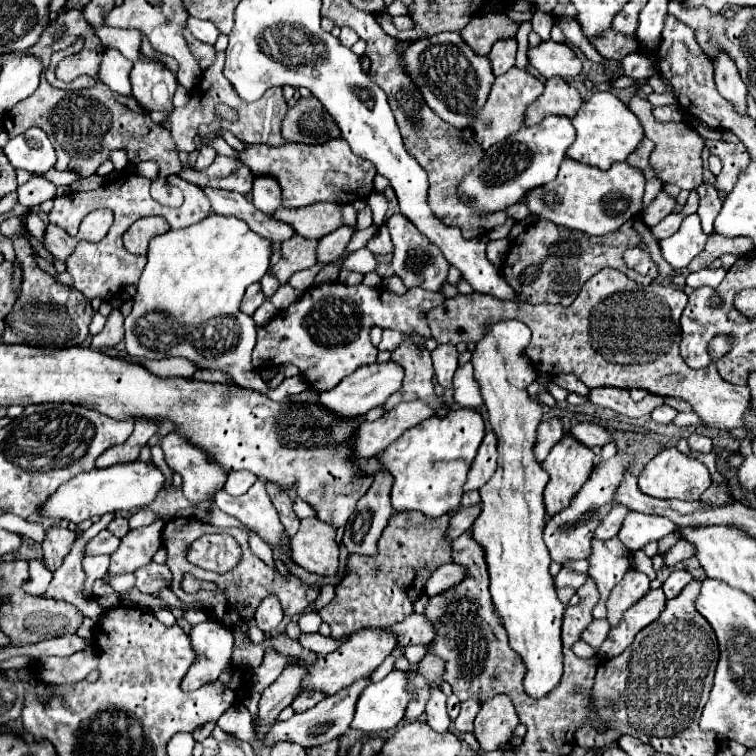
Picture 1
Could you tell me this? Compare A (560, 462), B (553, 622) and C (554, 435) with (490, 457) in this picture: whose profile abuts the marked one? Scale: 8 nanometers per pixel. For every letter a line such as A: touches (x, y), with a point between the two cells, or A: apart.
A: apart
B: touches (496, 460)
C: apart

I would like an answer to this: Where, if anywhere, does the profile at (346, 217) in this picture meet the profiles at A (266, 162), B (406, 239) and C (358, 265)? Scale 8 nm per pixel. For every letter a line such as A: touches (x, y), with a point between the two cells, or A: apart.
A: touches (317, 201)
B: apart
C: apart

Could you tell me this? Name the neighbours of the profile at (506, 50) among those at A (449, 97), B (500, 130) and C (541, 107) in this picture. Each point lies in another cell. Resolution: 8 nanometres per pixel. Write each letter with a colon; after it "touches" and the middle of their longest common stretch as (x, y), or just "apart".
A: touches (491, 65)
B: touches (505, 72)
C: apart

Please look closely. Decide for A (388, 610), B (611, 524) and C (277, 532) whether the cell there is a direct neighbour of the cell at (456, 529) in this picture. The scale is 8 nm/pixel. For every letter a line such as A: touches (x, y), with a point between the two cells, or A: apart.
A: touches (448, 528)
B: apart
C: apart

